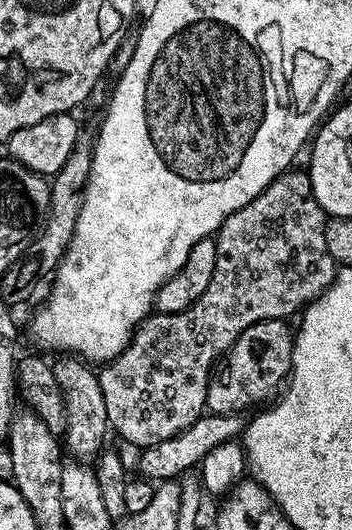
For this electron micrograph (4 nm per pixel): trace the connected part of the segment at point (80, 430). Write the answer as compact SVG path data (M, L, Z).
M61 354L52 361L55 382L61 384L63 390L63 406L65 407L65 431L63 444L74 461L89 462L102 451L101 443L105 440L105 432L110 431L107 418L107 402L103 402L103 386L100 375L86 361L72 354Z

